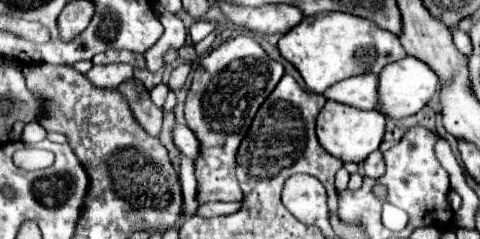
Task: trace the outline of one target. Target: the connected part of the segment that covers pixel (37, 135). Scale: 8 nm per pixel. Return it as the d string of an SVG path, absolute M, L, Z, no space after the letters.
M36 121L24 126L21 140L27 143L36 143L44 140L47 136L46 130Z

